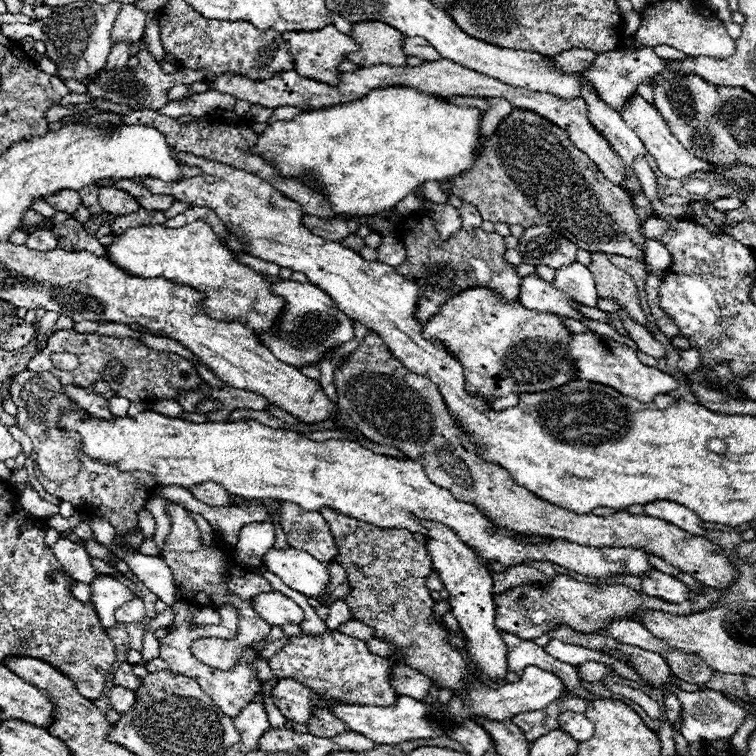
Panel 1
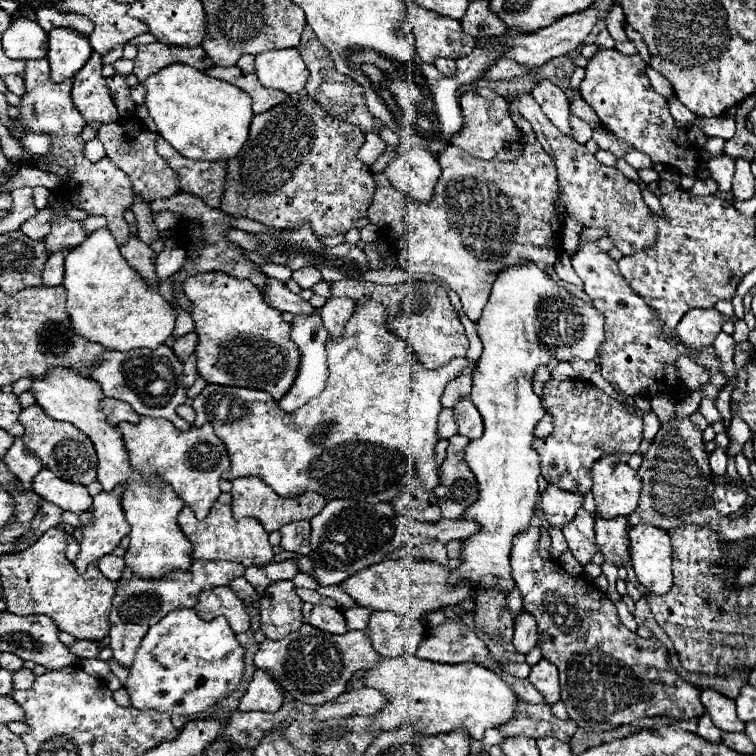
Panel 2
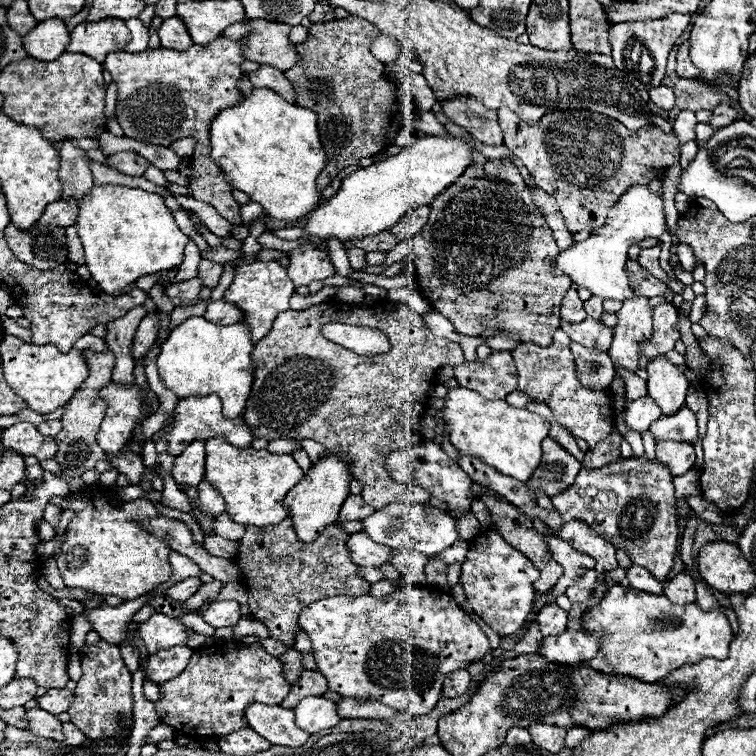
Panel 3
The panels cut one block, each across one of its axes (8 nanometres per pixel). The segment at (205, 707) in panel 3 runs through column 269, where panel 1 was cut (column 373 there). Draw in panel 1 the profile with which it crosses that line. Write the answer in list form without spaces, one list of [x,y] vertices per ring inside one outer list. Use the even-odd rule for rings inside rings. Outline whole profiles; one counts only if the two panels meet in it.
[[[328,630],[322,636],[292,636],[288,646],[284,646],[276,656],[268,660],[272,674],[280,678],[294,678],[314,690],[314,714],[310,718],[308,732],[320,738],[332,738],[346,732],[346,724],[334,718],[334,706],[346,704],[374,704],[390,706],[398,700],[398,694],[390,686],[390,670],[394,664],[402,664],[394,656],[382,658],[368,650],[364,640],[340,634],[338,630]]]

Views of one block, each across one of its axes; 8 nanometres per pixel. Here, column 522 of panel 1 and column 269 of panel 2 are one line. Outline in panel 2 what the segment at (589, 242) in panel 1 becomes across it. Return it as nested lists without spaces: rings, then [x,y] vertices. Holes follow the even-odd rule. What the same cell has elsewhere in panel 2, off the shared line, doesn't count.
[[[304,96],[302,100],[286,100],[252,118],[246,146],[226,164],[228,174],[220,210],[230,216],[250,218],[278,230],[292,228],[298,222],[308,222],[316,236],[346,234],[354,228],[356,220],[364,218],[376,190],[368,166],[356,158],[356,152],[362,144],[364,134],[358,126],[334,120],[324,110],[320,110],[318,102],[312,98]]]

